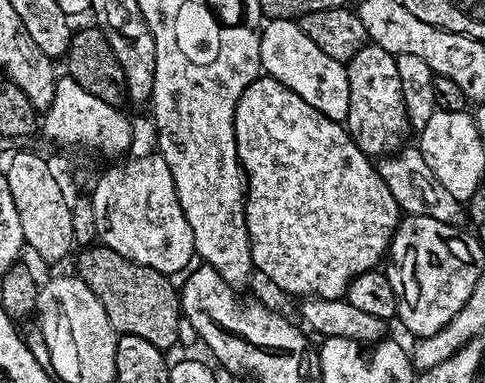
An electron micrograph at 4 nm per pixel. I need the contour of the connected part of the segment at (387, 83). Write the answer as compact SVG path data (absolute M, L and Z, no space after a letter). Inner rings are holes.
M368 45L362 47L345 66L349 77L349 113L345 126L351 138L369 157L398 152L409 132L409 120L403 104L395 56L385 49Z

